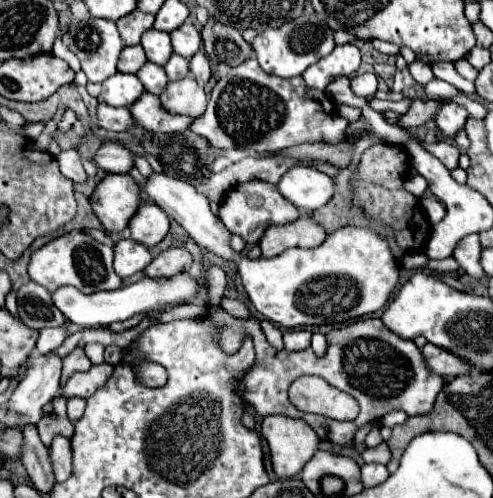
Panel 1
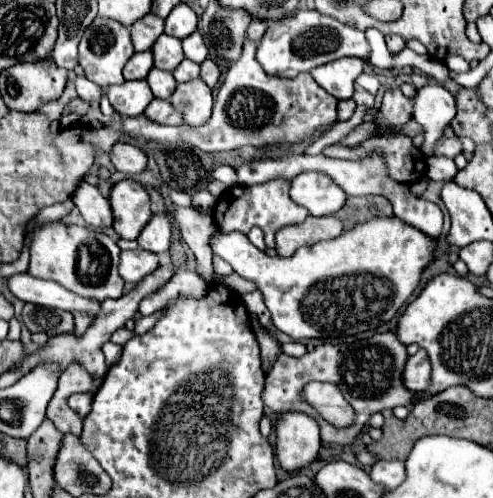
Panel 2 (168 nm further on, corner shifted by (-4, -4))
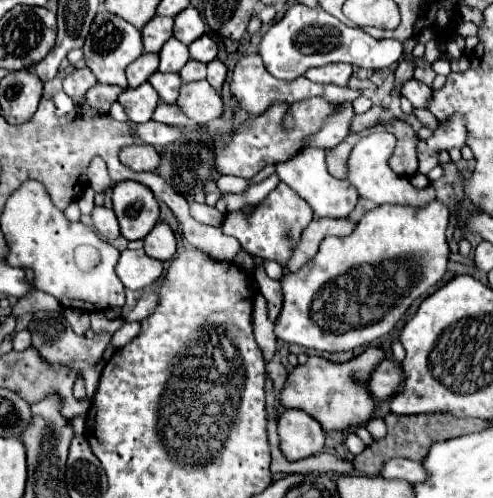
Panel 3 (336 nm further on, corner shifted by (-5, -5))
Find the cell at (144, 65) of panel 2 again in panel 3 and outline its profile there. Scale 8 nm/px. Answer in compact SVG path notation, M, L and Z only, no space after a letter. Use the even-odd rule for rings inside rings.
M143 53L139 59L135 59L129 67L127 67L127 81L129 87L139 87L141 83L145 83L159 67L159 55L157 53Z

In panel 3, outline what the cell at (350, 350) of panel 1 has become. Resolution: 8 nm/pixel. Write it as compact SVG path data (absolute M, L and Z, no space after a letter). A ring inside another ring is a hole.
M367 347L361 355L345 363L333 363L325 357L311 355L305 365L297 365L289 373L279 393L279 403L285 409L305 411L307 415L311 415L321 423L325 433L345 431L365 425L373 417L379 405L377 399L371 399L371 391L367 391L367 379L383 359L385 359L385 351L381 347Z

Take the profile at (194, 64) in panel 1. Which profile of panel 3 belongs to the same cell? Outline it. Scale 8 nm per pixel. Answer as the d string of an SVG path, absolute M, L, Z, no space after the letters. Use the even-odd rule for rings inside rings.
M213 59L211 63L207 63L207 81L213 89L219 91L225 83L225 77L227 77L227 67L219 59Z

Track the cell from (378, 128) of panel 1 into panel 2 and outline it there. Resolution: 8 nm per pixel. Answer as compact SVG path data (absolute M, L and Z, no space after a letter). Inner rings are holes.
M442 136L442 138L438 138L438 142L436 142L436 146L434 146L434 152L436 152L436 156L448 156L448 158L454 158L456 154L460 154L462 152L462 142L460 142L460 138L446 138L446 136Z

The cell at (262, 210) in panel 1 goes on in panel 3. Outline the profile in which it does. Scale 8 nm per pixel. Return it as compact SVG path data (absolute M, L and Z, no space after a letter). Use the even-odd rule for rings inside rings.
M283 181L265 197L265 201L261 201L259 205L253 207L251 213L245 211L231 211L225 215L225 221L221 225L225 235L231 235L235 239L239 239L241 247L245 251L249 251L255 257L261 259L273 259L279 265L285 265L293 245L297 243L301 231L311 223L313 219L313 209L309 207L307 201L299 199L291 187L287 187Z

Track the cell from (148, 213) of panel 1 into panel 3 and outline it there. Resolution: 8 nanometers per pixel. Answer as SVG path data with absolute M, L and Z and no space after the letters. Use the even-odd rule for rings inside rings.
M159 221L151 233L145 237L145 253L153 259L159 261L167 261L175 255L175 235L171 231L171 227L163 221Z

